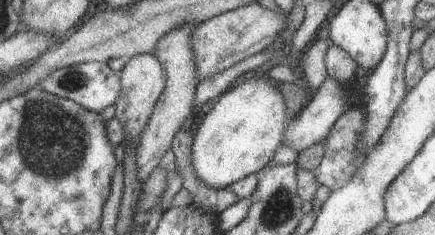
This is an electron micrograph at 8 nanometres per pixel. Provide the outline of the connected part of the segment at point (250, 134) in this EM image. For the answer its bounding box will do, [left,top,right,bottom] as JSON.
[192,75,288,188]

